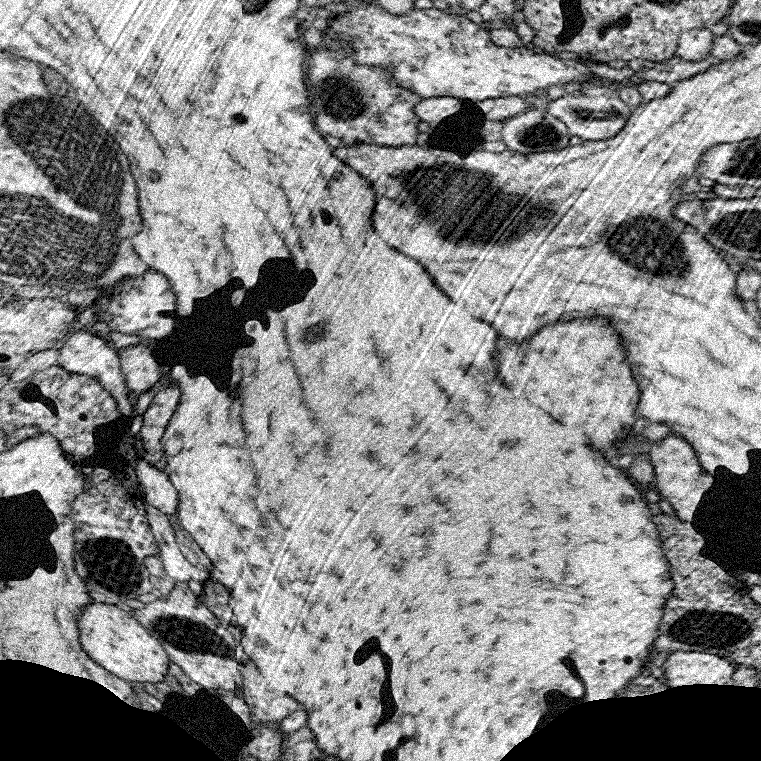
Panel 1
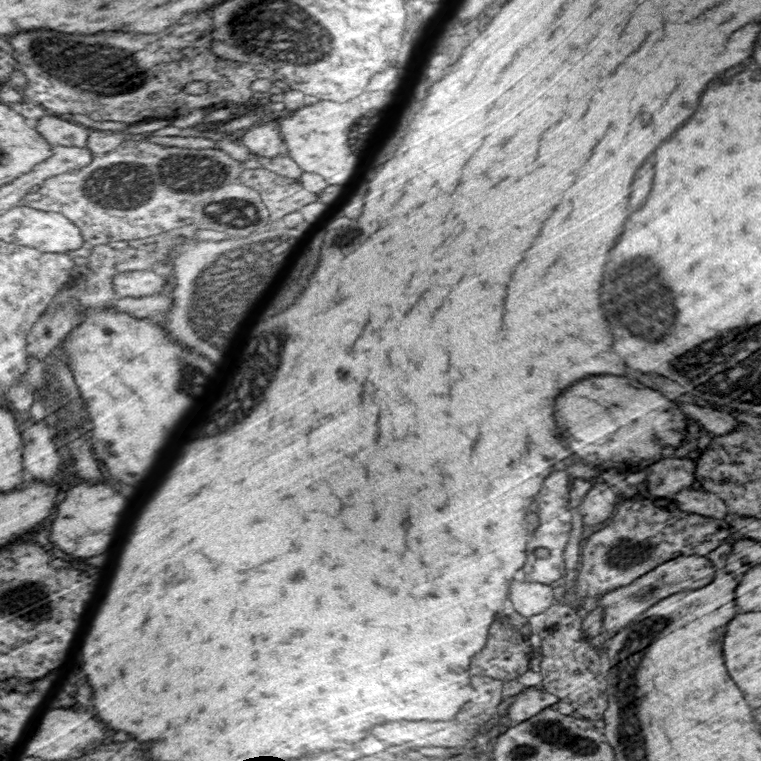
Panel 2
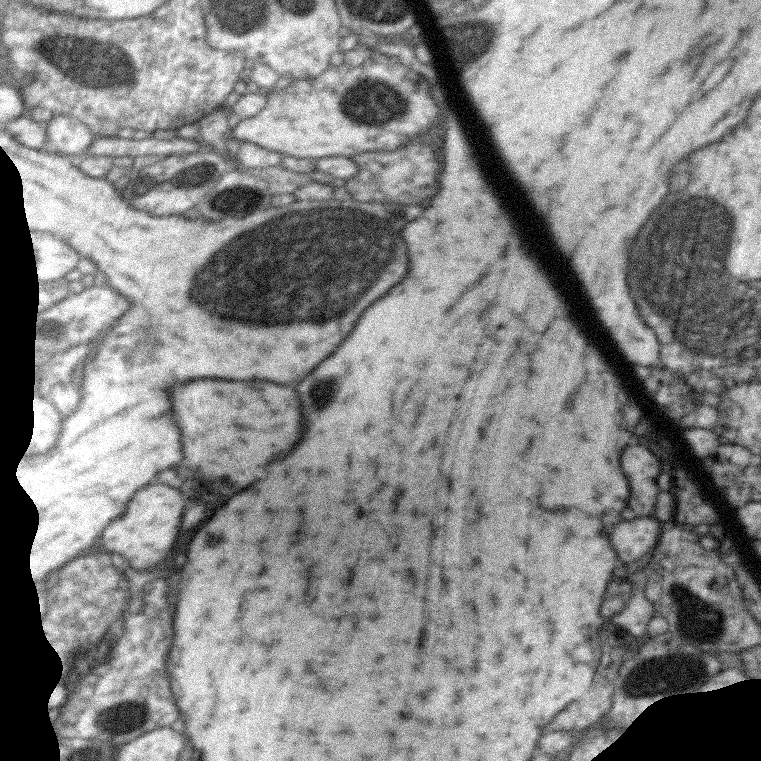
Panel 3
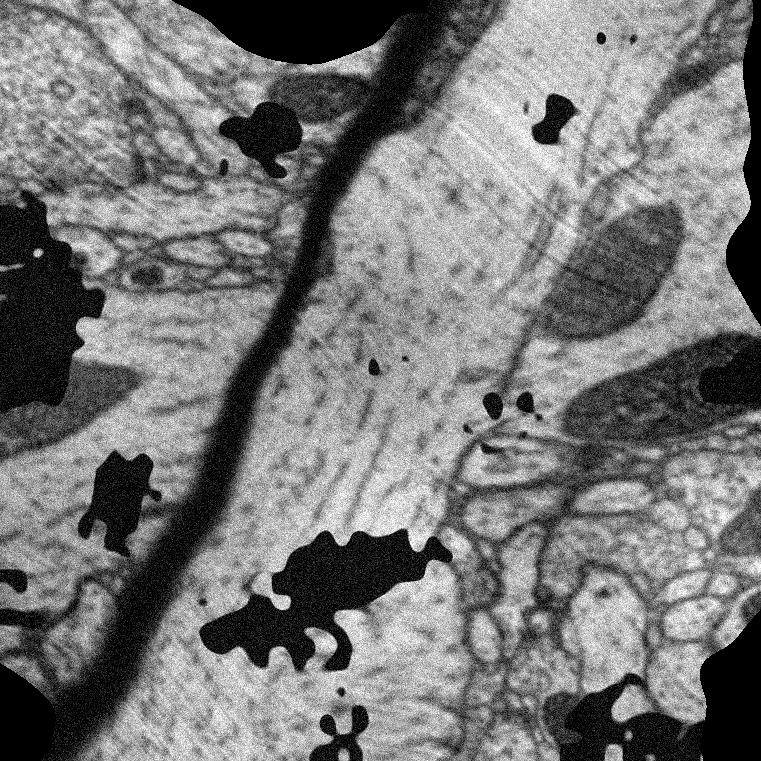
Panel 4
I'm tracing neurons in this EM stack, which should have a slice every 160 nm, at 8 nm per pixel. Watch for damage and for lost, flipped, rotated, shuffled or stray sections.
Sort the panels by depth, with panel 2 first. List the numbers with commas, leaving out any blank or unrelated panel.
2, 3, 1, 4

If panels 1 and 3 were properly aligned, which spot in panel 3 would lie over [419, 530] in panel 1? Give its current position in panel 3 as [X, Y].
[396, 565]

